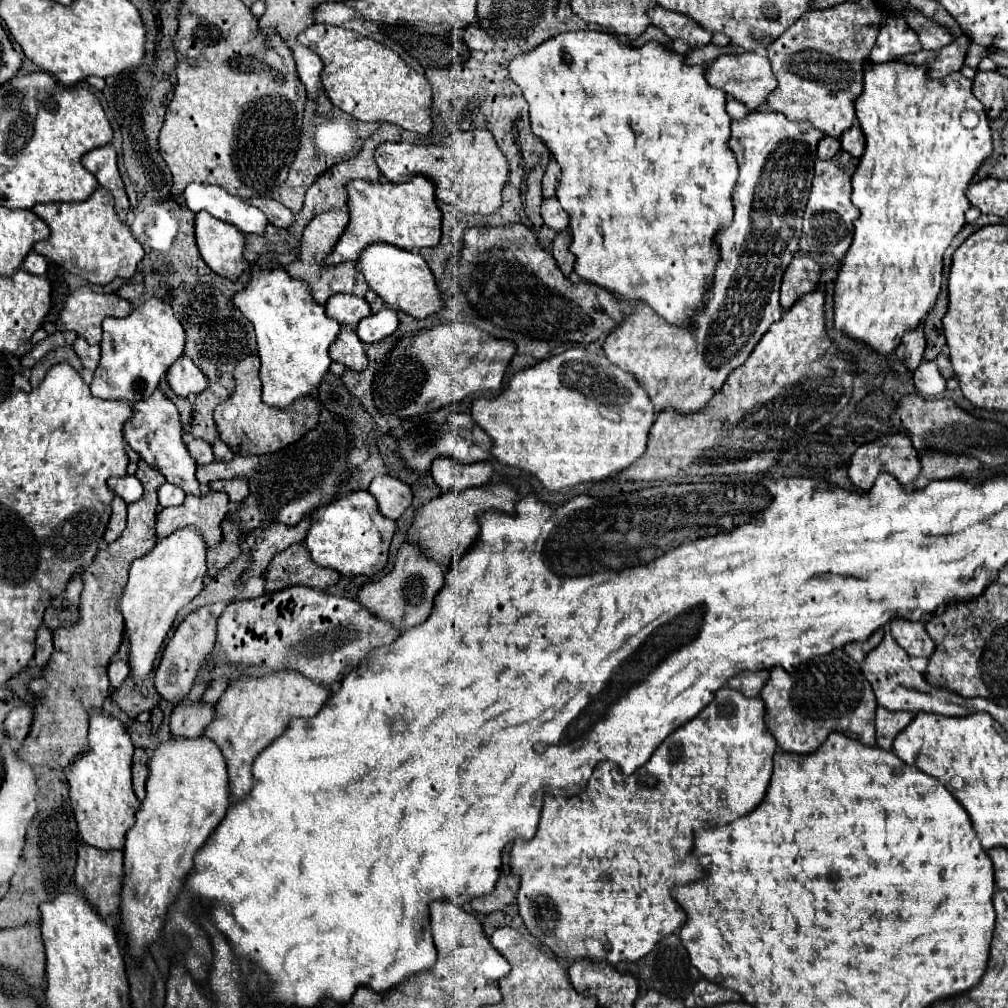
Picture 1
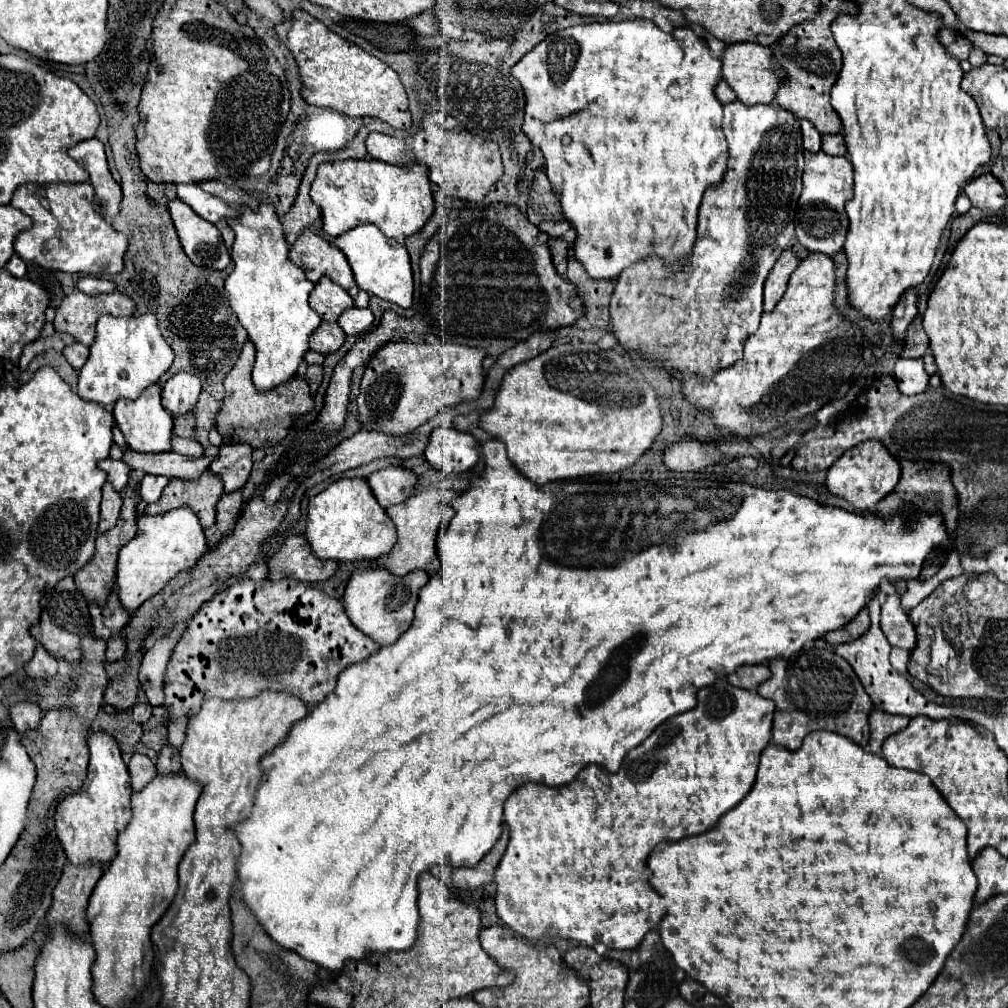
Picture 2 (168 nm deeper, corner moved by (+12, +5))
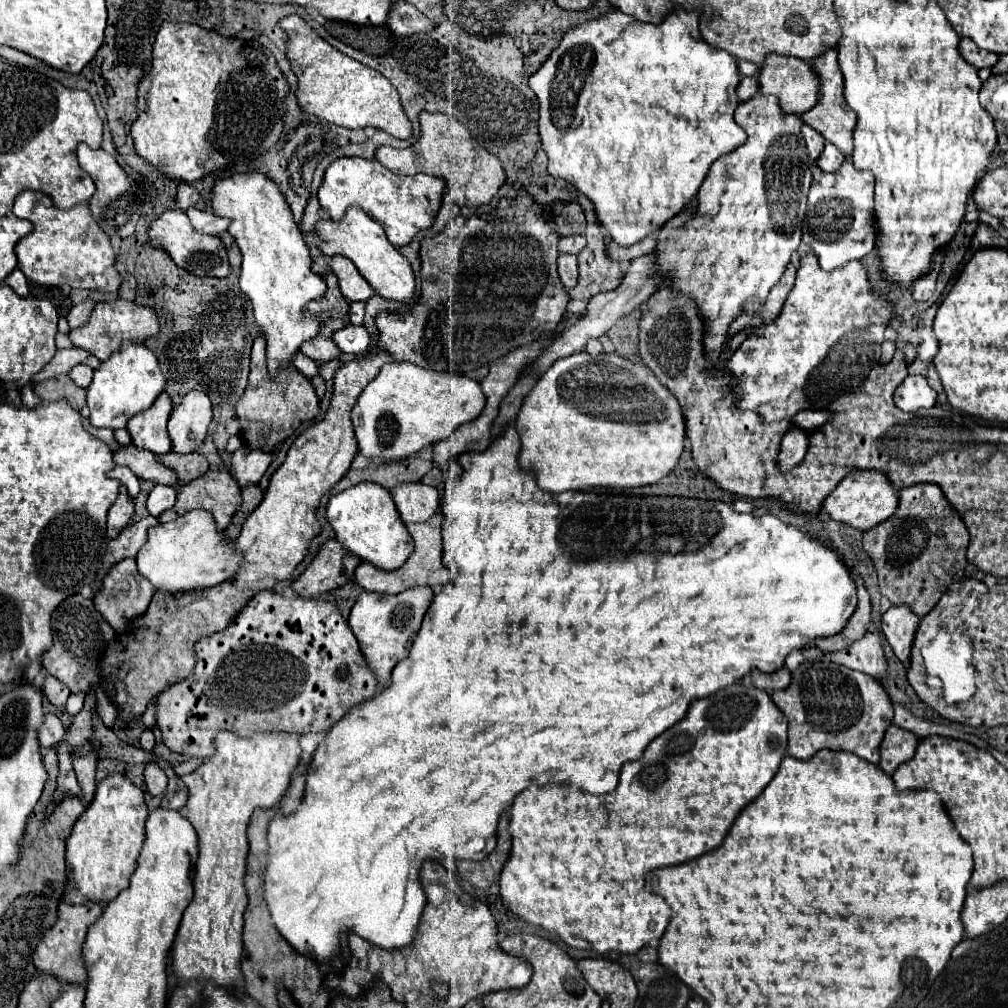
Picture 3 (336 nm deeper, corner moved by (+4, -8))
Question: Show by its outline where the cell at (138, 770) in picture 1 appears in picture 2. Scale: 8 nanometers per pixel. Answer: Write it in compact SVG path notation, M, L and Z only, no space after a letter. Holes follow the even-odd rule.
M140 753L132 755L132 759L128 763L128 771L130 771L130 777L132 777L132 789L134 791L144 789L156 777L154 763L146 755L140 755Z

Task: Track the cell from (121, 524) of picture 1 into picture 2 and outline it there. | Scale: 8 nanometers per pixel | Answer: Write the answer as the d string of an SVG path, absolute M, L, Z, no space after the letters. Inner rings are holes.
M104 483L102 489L102 507L100 507L100 531L108 531L116 525L118 513L122 507L122 497L112 489L112 483Z

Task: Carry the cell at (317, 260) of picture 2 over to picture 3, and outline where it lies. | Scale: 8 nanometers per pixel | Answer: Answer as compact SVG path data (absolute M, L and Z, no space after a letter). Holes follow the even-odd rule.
M320 256L312 262L312 272L316 272L318 276L326 276L328 272L334 272L338 276L342 296L348 302L354 302L354 300L366 302L374 294L374 290L360 276L356 266L344 256Z

